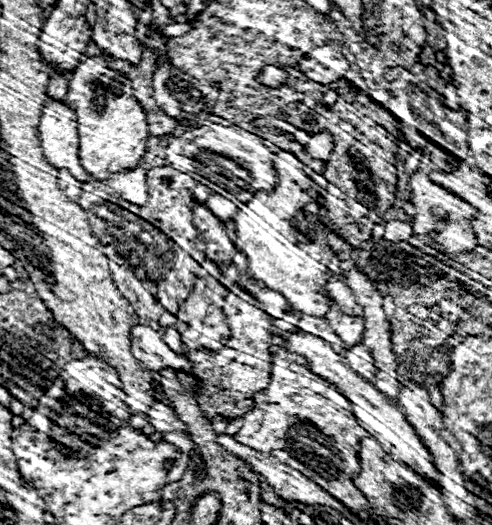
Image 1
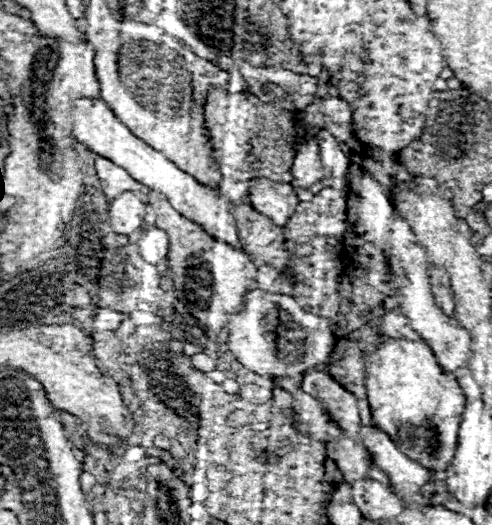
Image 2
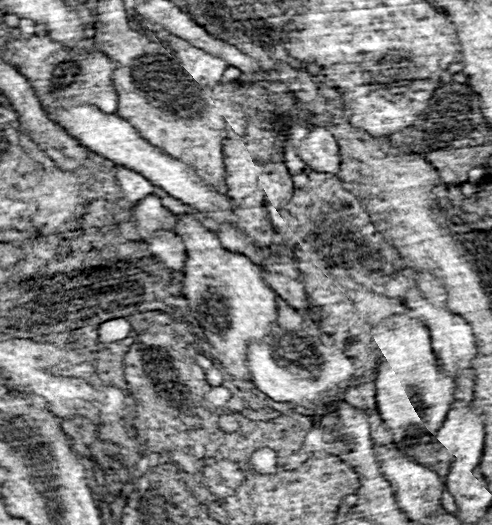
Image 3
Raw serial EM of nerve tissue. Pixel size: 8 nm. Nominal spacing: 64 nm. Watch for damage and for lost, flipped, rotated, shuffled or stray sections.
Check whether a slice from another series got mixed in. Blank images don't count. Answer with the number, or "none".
none

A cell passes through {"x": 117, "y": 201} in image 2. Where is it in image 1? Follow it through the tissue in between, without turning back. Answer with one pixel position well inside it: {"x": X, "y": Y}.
{"x": 348, "y": 327}

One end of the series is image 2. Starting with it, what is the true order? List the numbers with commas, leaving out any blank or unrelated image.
2, 3, 1

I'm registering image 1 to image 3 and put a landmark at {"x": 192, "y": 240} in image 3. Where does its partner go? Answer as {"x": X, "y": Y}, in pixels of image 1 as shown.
{"x": 315, "y": 302}

